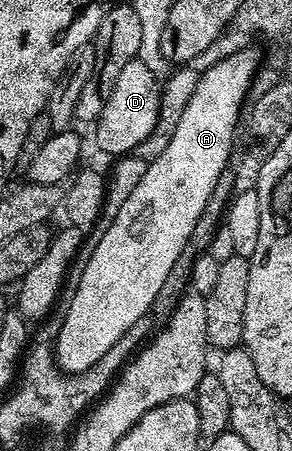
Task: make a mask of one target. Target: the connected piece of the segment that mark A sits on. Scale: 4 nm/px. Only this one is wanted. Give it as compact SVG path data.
M244 50L221 59L217 64L211 65L205 72L199 74L199 85L195 85L195 93L191 93L191 101L187 101L187 109L183 109L183 117L179 117L173 124L169 140L167 141L167 149L163 149L163 153L159 153L159 157L150 159L147 162L147 173L143 173L143 177L139 177L139 185L135 185L135 189L131 189L131 197L127 197L127 201L123 201L123 205L119 205L119 213L115 213L115 221L111 221L111 225L103 233L103 237L99 237L99 245L95 245L95 253L91 253L91 261L87 261L87 265L83 269L83 273L79 277L79 285L75 289L75 297L71 297L71 301L65 310L65 320L57 334L55 344L55 363L58 368L62 367L69 375L81 375L92 372L97 362L103 357L103 353L107 353L107 349L111 349L119 341L119 337L123 337L123 333L127 333L127 329L131 329L135 324L141 322L150 314L152 302L155 301L155 295L162 288L163 281L167 278L167 273L174 268L175 261L178 260L180 254L183 253L183 247L187 245L187 241L198 230L201 214L205 211L205 206L209 203L209 198L213 195L213 190L217 187L217 182L221 179L221 174L226 174L227 168L231 163L233 154L233 141L237 134L238 126L243 118L243 108L246 106L247 100L250 98L250 87L253 80L257 76L259 64L256 57L251 54L253 52Z

